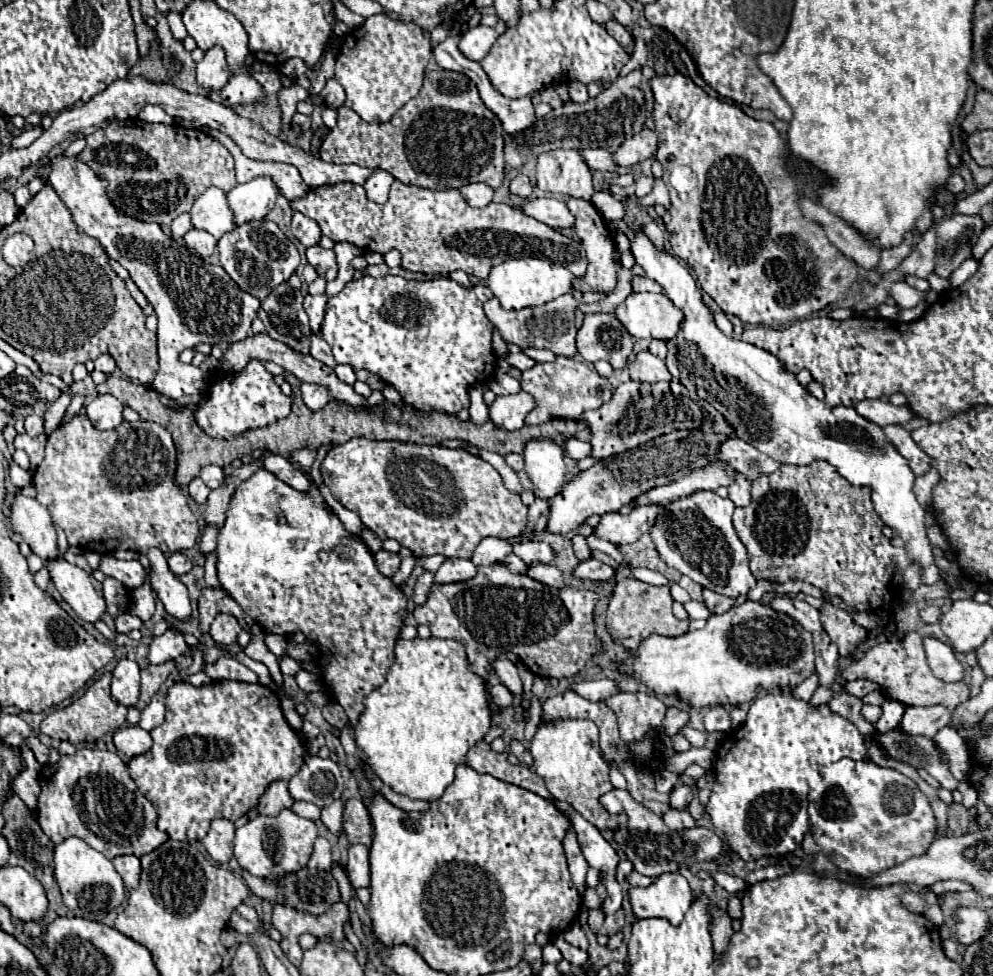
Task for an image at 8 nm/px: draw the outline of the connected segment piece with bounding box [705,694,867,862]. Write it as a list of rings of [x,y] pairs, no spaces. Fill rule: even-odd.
[[[791,694],[759,696],[747,712],[747,722],[729,732],[717,750],[715,784],[705,810],[729,848],[745,862],[791,854],[809,830],[807,794],[811,790],[811,780],[821,780],[821,764],[835,762],[839,758],[863,760],[865,756],[867,748],[859,730],[843,716],[833,714],[827,704],[813,708],[809,702],[795,700]]]

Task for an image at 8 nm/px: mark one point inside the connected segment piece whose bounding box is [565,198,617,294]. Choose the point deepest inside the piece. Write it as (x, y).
(601, 276)

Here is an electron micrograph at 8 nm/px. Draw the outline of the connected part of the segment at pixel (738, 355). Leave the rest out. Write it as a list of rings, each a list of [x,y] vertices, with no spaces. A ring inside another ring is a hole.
[[[643,228],[633,232],[631,254],[645,270],[645,276],[659,282],[665,296],[681,308],[685,316],[681,332],[677,332],[673,340],[667,340],[667,350],[677,356],[679,370],[683,372],[685,368],[689,372],[689,378],[695,382],[697,396],[715,406],[727,418],[727,422],[735,428],[737,438],[749,442],[773,460],[797,466],[807,466],[813,460],[825,460],[833,464],[851,484],[869,486],[873,490],[873,506],[879,518],[905,542],[903,548],[907,550],[911,562],[919,564],[921,582],[937,582],[941,578],[941,570],[935,564],[933,546],[923,524],[925,510],[913,494],[915,474],[897,448],[885,440],[883,428],[859,416],[855,408],[827,408],[825,402],[809,396],[809,392],[797,382],[795,374],[787,372],[773,354],[753,344],[727,338],[717,328],[713,312],[705,304],[687,266],[667,250],[657,248],[645,236]]]

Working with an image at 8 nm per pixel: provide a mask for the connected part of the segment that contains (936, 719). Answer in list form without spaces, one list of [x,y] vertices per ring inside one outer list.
[[[941,704],[927,706],[927,708],[907,706],[901,720],[901,728],[907,734],[921,734],[921,736],[933,738],[949,722],[951,722],[951,712]]]

